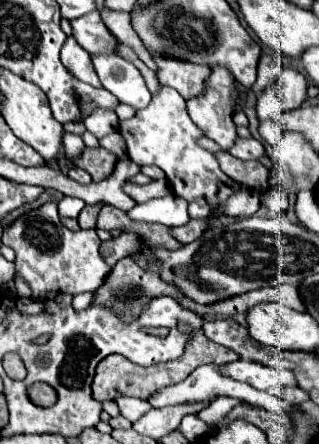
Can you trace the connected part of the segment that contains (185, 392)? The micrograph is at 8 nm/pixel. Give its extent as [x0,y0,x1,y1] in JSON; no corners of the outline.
[148,364,290,416]

